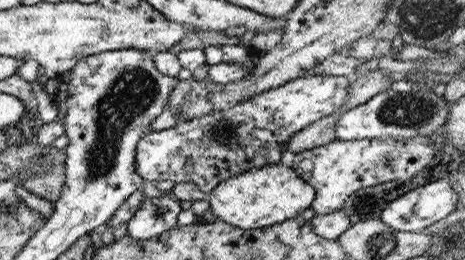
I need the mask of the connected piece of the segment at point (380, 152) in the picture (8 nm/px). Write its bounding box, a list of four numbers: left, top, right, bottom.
[292,126,446,215]

